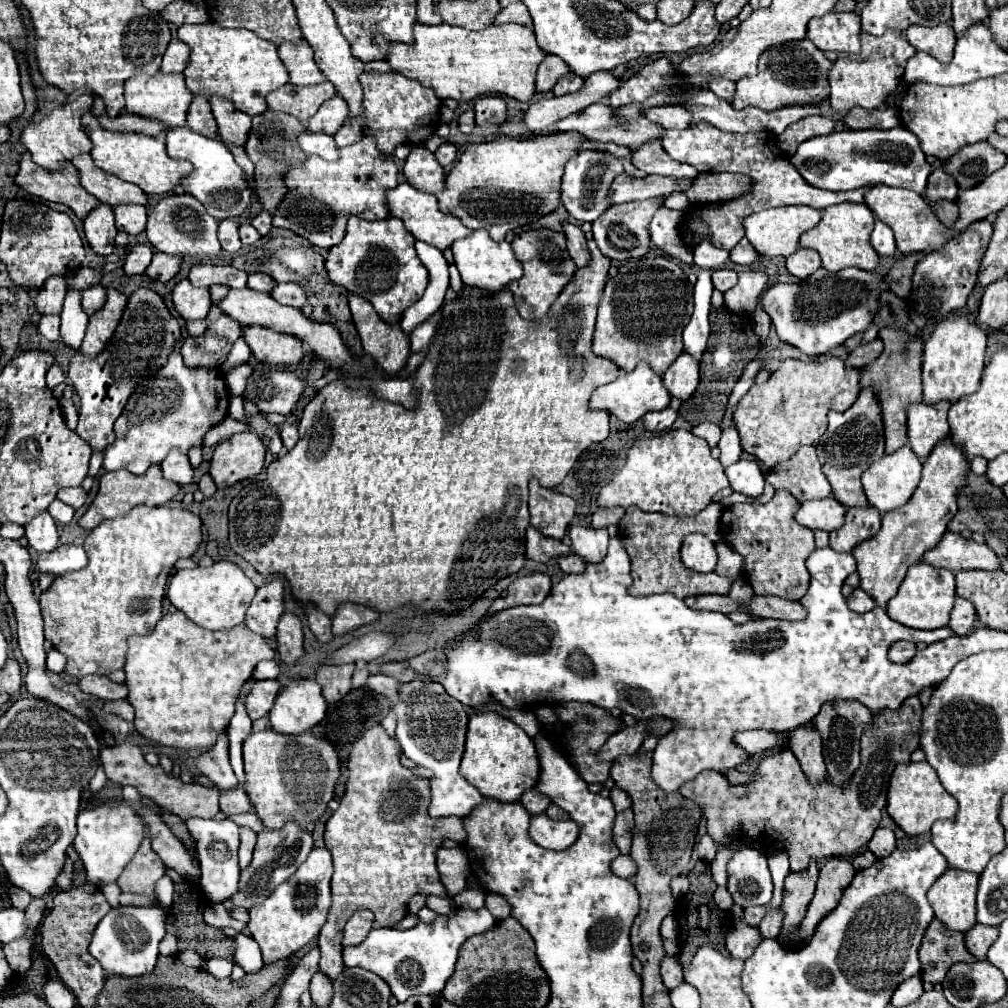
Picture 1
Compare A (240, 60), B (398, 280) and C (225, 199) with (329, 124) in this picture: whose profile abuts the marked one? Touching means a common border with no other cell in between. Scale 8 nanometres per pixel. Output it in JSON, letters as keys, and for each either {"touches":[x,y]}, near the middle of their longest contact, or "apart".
{"A":"apart","B":"apart","C":"apart"}

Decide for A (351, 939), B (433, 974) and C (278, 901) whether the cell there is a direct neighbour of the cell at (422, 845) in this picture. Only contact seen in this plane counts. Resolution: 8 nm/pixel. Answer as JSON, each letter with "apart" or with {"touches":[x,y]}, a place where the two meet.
{"A":{"touches":[351,916]},"B":{"touches":[342,957]},"C":{"touches":[330,889]}}

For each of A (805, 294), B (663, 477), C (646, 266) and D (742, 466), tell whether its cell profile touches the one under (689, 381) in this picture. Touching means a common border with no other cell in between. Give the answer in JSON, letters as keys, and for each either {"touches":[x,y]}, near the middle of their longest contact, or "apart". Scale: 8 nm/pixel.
{"A":"apart","B":"apart","C":{"touches":[671,363]},"D":"apart"}

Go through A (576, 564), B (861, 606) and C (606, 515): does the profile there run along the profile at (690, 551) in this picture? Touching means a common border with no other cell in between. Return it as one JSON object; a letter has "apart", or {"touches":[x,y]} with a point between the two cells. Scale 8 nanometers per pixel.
{"A":"apart","B":"apart","C":"apart"}

